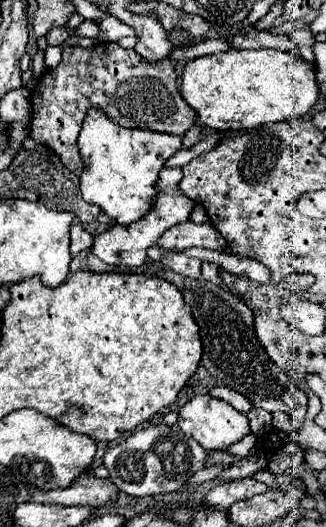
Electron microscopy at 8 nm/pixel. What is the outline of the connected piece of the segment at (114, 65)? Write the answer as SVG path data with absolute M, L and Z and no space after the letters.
M102 43L90 49L64 45L60 65L46 69L32 89L34 119L30 137L52 147L64 159L64 165L76 173L82 171L76 139L88 107L104 109L108 117L124 127L142 127L180 137L196 123L196 113L184 103L178 91L172 61L144 61L134 49L122 49L116 43Z

